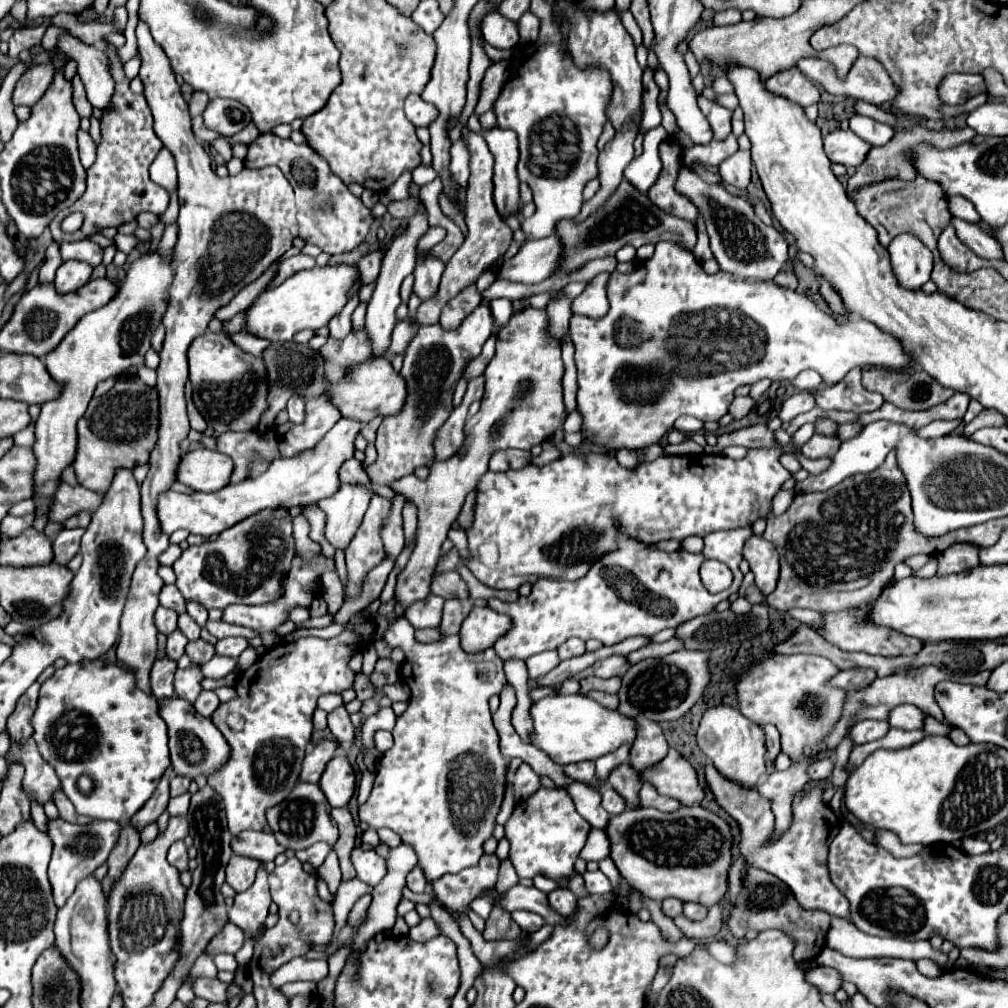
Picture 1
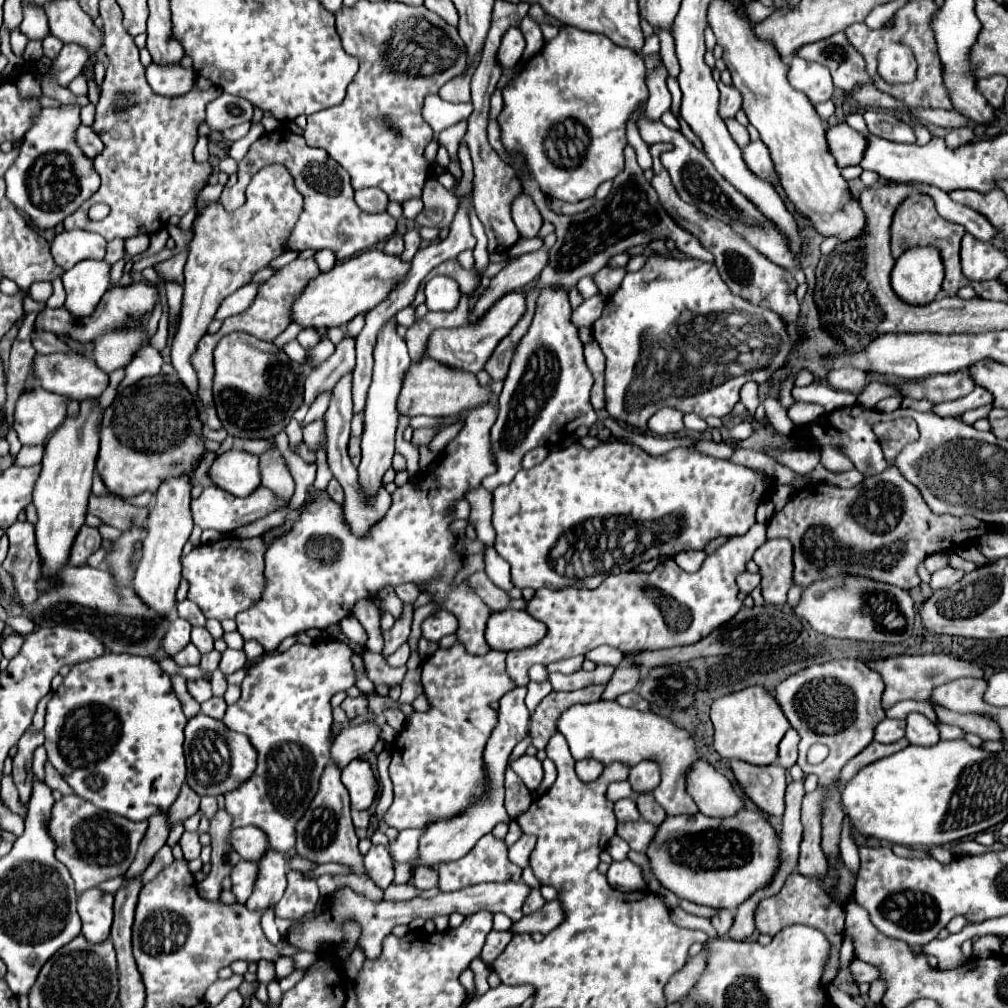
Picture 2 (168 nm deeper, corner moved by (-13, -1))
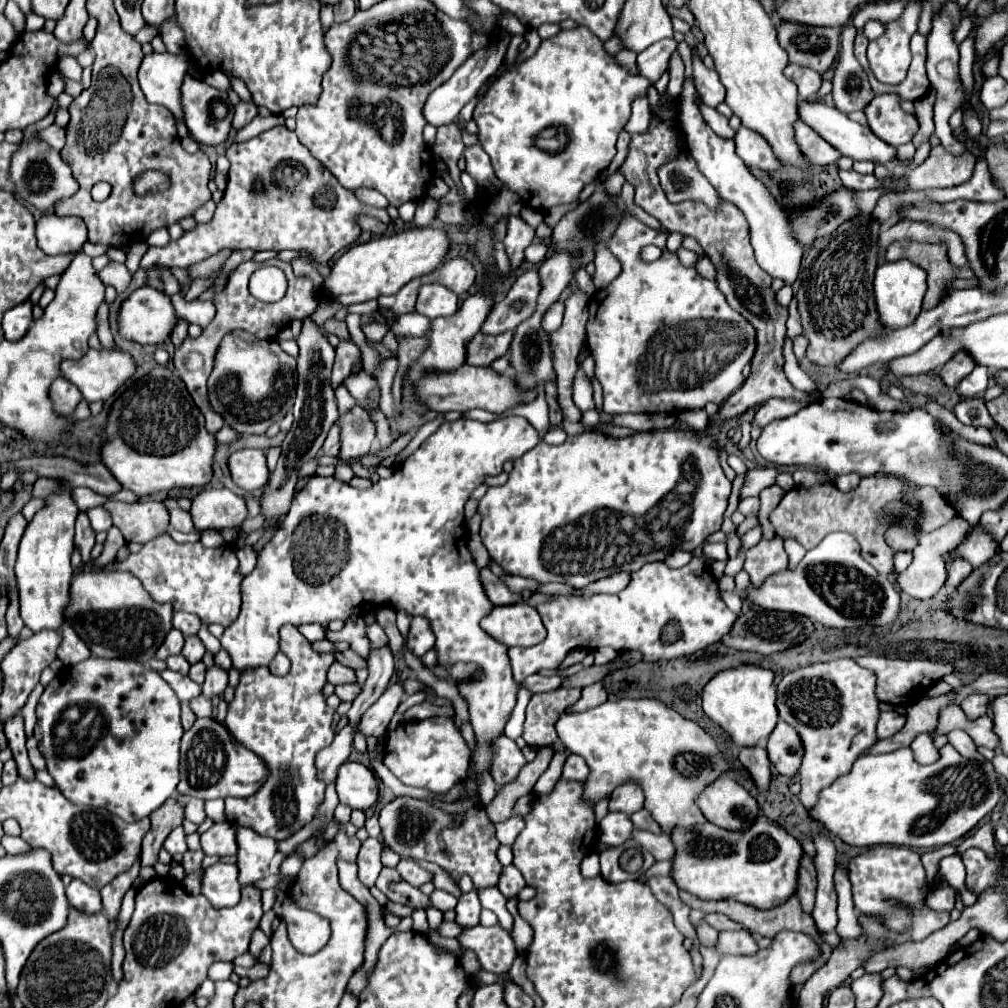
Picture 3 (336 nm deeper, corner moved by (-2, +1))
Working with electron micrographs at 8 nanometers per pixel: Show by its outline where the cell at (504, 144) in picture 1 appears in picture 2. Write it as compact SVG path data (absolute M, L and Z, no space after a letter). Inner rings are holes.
M521 192L513 202L511 202L511 216L513 216L513 222L519 230L519 234L523 238L533 238L537 236L543 220L541 220L541 214L535 206L535 202L531 200L529 194Z

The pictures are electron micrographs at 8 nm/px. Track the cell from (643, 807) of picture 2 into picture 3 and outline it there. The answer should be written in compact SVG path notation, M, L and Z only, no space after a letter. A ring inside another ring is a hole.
M640 810L632 816L632 822L634 822L634 828L636 830L648 830L648 832L654 832L654 834L660 834L662 828L652 820L652 816L646 812L646 810Z

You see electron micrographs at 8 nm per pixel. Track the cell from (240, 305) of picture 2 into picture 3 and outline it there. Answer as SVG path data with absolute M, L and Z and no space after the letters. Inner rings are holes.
M180 294L172 296L172 304L174 304L174 308L176 308L178 318L186 320L188 324L198 324L198 326L202 326L202 328L206 328L208 322L212 322L214 312L216 312L216 308L214 308L214 304L212 304L210 300L208 300L208 302L202 302L202 300L192 300L192 302L188 302L188 300L184 300Z

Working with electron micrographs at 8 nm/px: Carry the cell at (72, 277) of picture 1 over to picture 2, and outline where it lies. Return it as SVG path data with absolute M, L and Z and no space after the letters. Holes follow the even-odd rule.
M83 260L83 262L77 262L71 270L67 270L63 274L63 284L65 284L65 292L67 292L67 300L65 300L65 306L67 310L73 314L73 316L89 316L97 302L101 300L101 296L105 294L107 286L109 286L109 270L111 266L105 262L105 260Z

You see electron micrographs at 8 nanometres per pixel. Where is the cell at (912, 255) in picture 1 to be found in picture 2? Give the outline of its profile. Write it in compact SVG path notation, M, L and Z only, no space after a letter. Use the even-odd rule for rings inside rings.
M915 246L903 252L893 268L891 286L909 304L929 304L943 282L943 260L935 246Z

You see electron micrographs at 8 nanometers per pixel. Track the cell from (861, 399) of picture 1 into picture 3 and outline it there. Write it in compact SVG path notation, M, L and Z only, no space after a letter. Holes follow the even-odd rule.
M982 396L978 398L968 398L964 402L960 402L956 408L954 408L954 414L960 422L964 424L970 424L970 426L984 426L988 430L992 428L998 428L998 424L994 422L994 418L988 414L988 408L986 408L986 400Z

